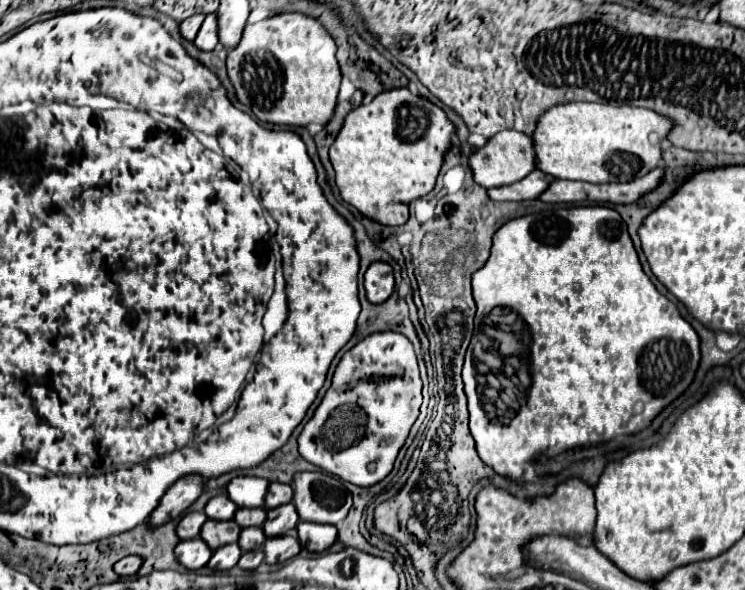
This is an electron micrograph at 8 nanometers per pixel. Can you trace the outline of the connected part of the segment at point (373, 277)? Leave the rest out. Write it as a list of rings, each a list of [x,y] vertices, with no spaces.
[[[372,262],[364,274],[364,288],[370,302],[374,304],[384,302],[394,290],[392,266],[386,262]]]

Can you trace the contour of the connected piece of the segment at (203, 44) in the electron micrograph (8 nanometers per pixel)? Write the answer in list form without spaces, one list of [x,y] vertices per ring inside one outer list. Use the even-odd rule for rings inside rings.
[[[212,12],[206,16],[194,44],[200,48],[200,50],[214,50],[214,46],[218,44],[218,14]]]

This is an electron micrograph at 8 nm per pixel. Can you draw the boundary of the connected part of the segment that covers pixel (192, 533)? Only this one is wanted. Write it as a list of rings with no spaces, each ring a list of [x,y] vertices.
[[[188,512],[188,514],[180,520],[176,532],[178,532],[178,536],[180,536],[182,540],[196,538],[196,536],[200,534],[200,528],[204,526],[204,522],[206,522],[206,514],[204,514],[204,512]]]

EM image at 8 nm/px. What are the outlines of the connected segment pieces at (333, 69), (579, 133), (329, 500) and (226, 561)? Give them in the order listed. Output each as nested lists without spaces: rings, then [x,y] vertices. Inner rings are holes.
[[[302,12],[270,14],[258,24],[246,24],[242,38],[236,48],[228,50],[228,76],[236,88],[236,96],[246,104],[252,114],[262,122],[284,124],[284,126],[306,126],[306,124],[328,124],[334,114],[334,106],[340,90],[340,66],[336,60],[336,44],[324,24]]]
[[[568,102],[540,116],[534,132],[536,168],[560,180],[630,182],[662,164],[662,142],[676,122],[648,108],[610,106],[598,102]]]
[[[304,472],[296,476],[292,504],[300,520],[336,526],[352,508],[352,492],[328,472]]]
[[[228,544],[228,546],[220,548],[220,550],[214,550],[214,554],[212,554],[210,562],[208,562],[208,568],[216,570],[216,572],[230,570],[230,568],[234,568],[238,564],[240,556],[242,556],[240,546],[238,544]]]

